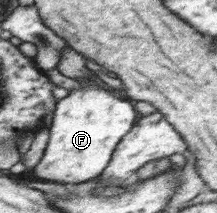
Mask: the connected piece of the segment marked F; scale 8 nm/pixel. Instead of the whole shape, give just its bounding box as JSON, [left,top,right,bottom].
[34,80,141,184]

